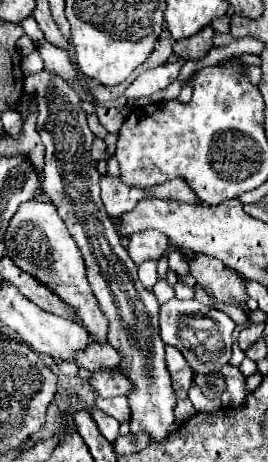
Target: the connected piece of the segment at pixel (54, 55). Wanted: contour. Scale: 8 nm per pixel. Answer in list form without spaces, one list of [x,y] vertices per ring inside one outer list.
[[[43,40],[41,42],[41,58],[45,62],[45,70],[55,72],[55,74],[59,74],[59,76],[63,76],[65,80],[71,80],[71,82],[79,80],[81,74],[77,72],[77,66],[69,58],[69,52],[65,52],[65,50],[49,44],[47,40]]]

